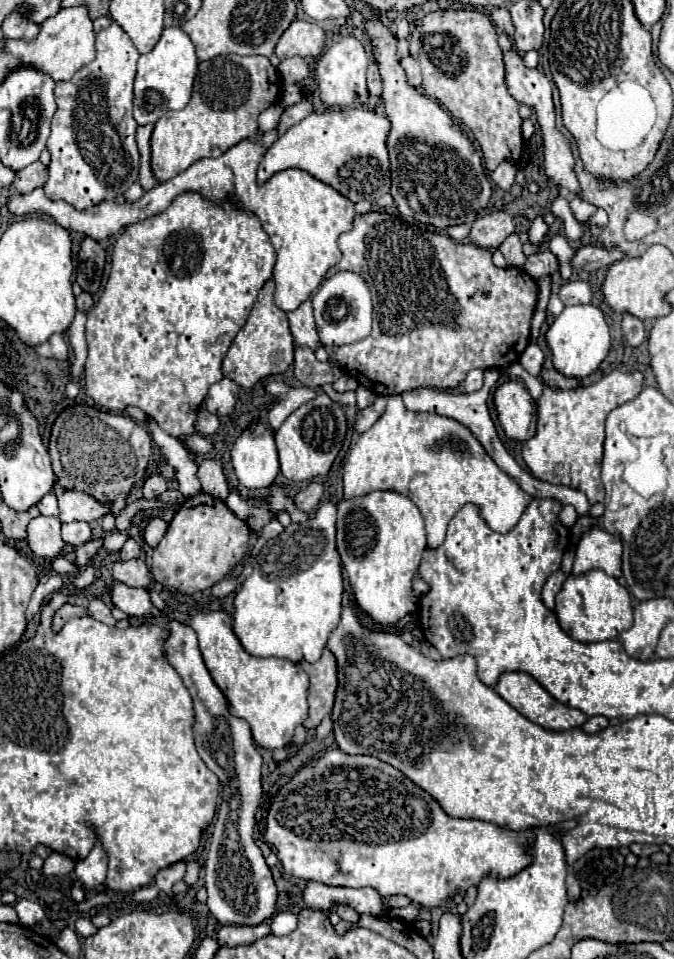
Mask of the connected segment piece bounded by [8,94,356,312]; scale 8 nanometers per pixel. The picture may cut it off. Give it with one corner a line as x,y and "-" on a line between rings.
304,94
304,100
300,104
294,104
284,110
276,130
268,134
260,134
256,140
242,140
220,158
204,158
194,162
188,170
174,176
172,180
162,182
152,190
146,190
138,202
118,204
114,200
106,200
86,210
76,210
68,202
46,198
44,190
36,188
30,194
10,194
8,212
14,216
26,216
26,214
48,216
60,226
66,226
66,230
70,232
82,232
94,240
106,240
108,236
118,234
124,226
162,214
172,204
172,200
184,192
198,192
206,200
218,204
228,200
238,208
254,214
260,220
264,232
270,236
278,256
274,266
274,282
276,282
274,304
280,310
290,312
302,306
306,298
312,298
314,290
322,284
326,272
342,260
342,252
338,248
338,236
352,230
352,220
356,214
354,204
342,194
338,194
334,188
322,184
320,180
316,180
314,176
302,170
282,170
274,174
266,184
258,186
256,164
252,166
250,162
260,162
264,148
268,148
278,134
286,132
290,126
298,124
312,112
314,106
310,94

